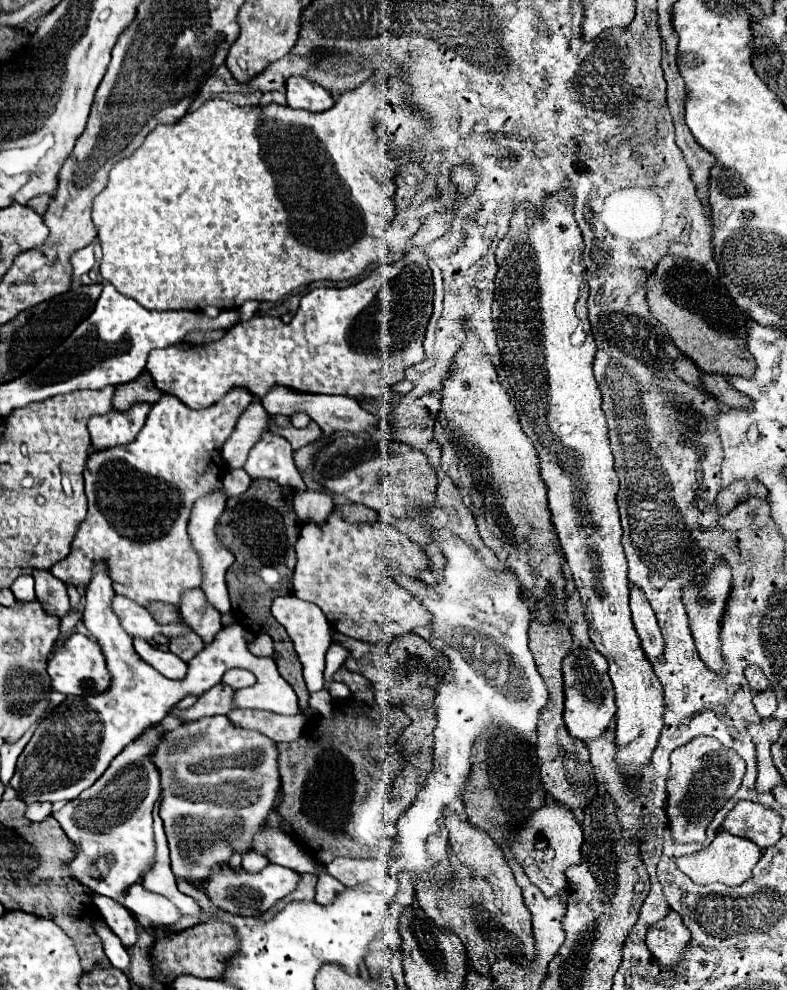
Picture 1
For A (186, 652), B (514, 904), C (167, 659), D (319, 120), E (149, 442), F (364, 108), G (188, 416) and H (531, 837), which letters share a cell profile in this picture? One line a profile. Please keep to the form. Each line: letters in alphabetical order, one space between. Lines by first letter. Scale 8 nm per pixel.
A
B
C
D F
E G
H

